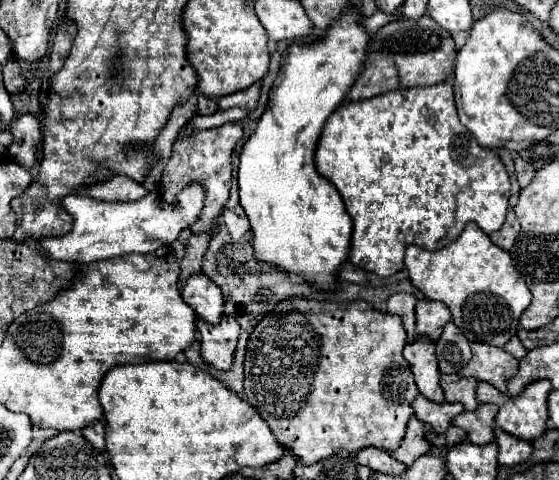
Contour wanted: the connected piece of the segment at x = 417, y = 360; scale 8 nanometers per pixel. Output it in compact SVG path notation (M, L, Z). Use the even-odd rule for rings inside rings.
M420 336L418 340L404 346L404 358L410 364L420 394L424 394L428 400L442 402L444 392L438 384L440 370L438 370L434 342L430 342L426 336Z

